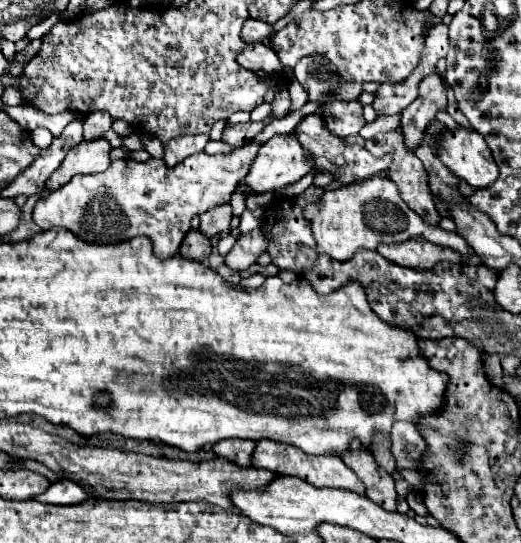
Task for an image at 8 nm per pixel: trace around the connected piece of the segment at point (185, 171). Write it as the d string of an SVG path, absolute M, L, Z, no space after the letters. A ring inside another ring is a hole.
M258 145L236 149L230 155L196 153L176 167L168 167L160 159L144 163L116 159L106 171L76 175L46 199L40 199L34 207L34 221L40 229L66 227L88 243L122 243L146 235L154 241L154 255L168 259L176 255L194 215L230 201L230 193L244 181L256 153Z

